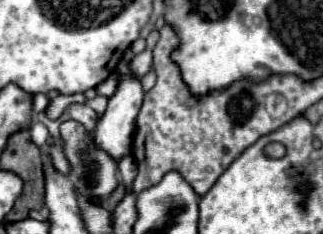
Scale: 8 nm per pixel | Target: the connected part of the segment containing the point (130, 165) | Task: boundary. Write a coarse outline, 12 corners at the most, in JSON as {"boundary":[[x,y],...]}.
{"boundary":[[132,156],[120,160],[120,174],[126,192],[132,192],[132,182],[138,174]]}

